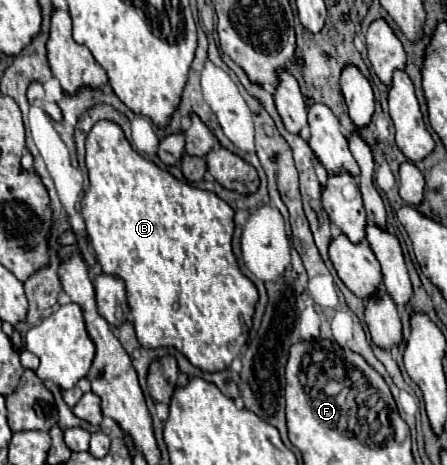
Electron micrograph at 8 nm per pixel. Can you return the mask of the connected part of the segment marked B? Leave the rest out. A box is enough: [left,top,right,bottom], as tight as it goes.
[82,120,258,372]

